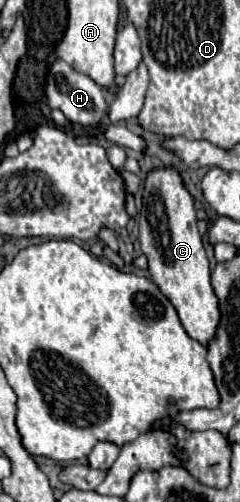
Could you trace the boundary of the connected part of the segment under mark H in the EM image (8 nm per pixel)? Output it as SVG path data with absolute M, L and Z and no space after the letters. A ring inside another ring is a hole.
M63 60L53 62L53 66L49 70L49 76L47 76L45 94L47 94L47 102L49 102L51 108L59 108L67 116L69 122L75 122L75 124L81 124L81 126L99 124L101 118L107 112L107 100L105 100L103 88L97 86L87 74L77 72L75 68L71 68Z

